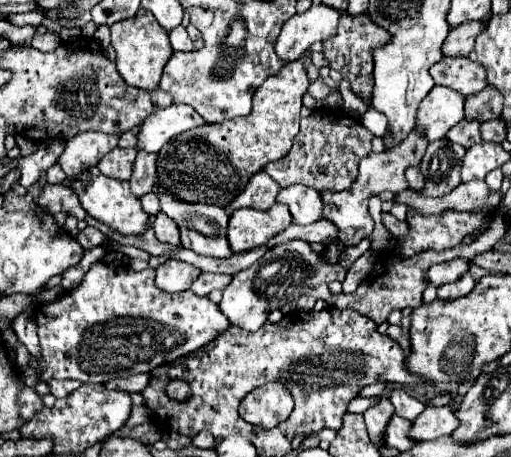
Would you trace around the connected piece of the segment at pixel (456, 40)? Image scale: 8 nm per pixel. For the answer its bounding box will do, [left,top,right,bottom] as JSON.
[442,21,484,57]

